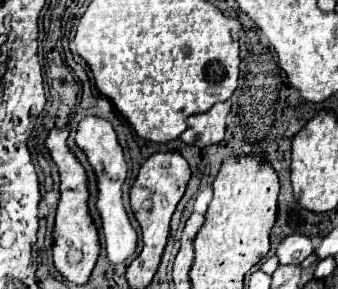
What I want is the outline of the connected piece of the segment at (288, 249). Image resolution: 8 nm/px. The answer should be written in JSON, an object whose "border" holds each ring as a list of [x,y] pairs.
{"border":[[[292,233],[290,237],[284,237],[280,241],[276,255],[282,265],[288,265],[288,263],[302,263],[312,251],[314,251],[314,247],[312,247],[312,241],[308,235]]]}

